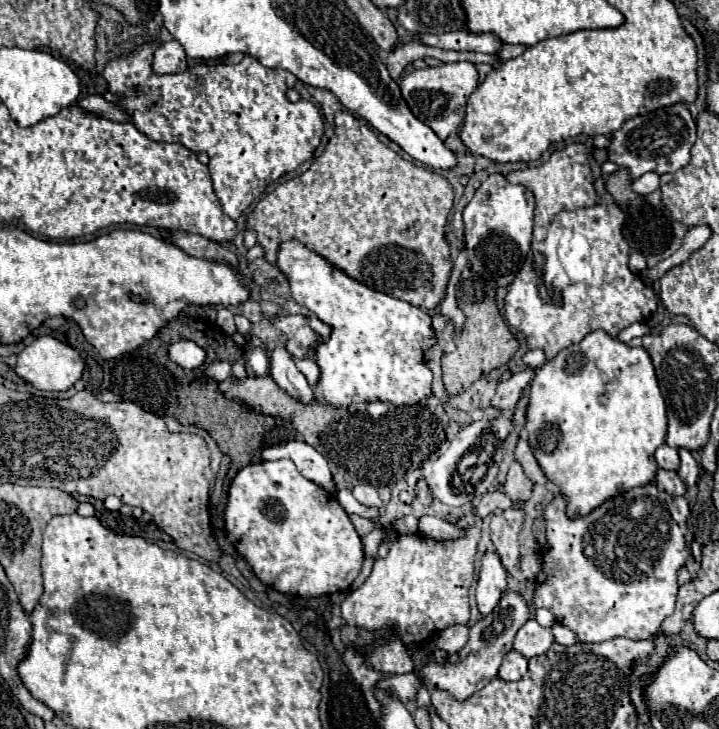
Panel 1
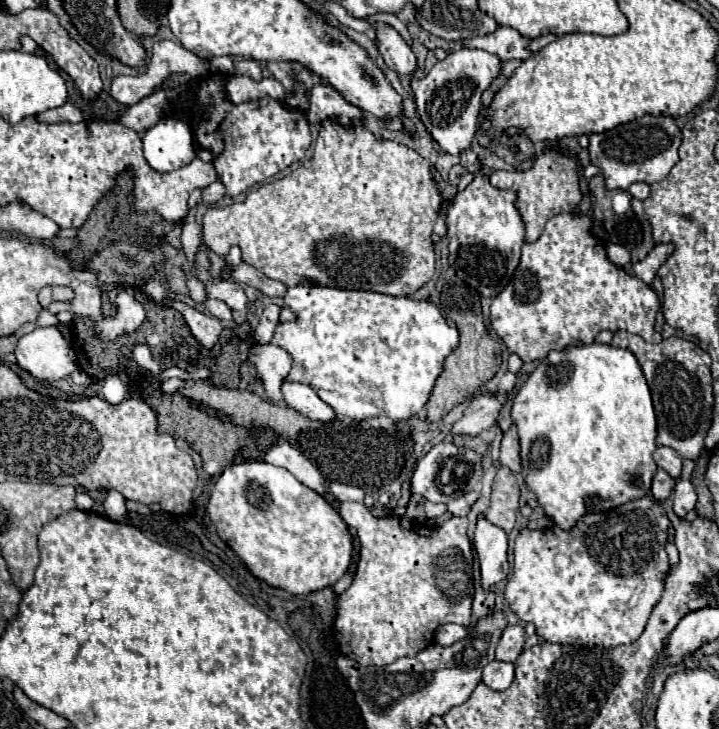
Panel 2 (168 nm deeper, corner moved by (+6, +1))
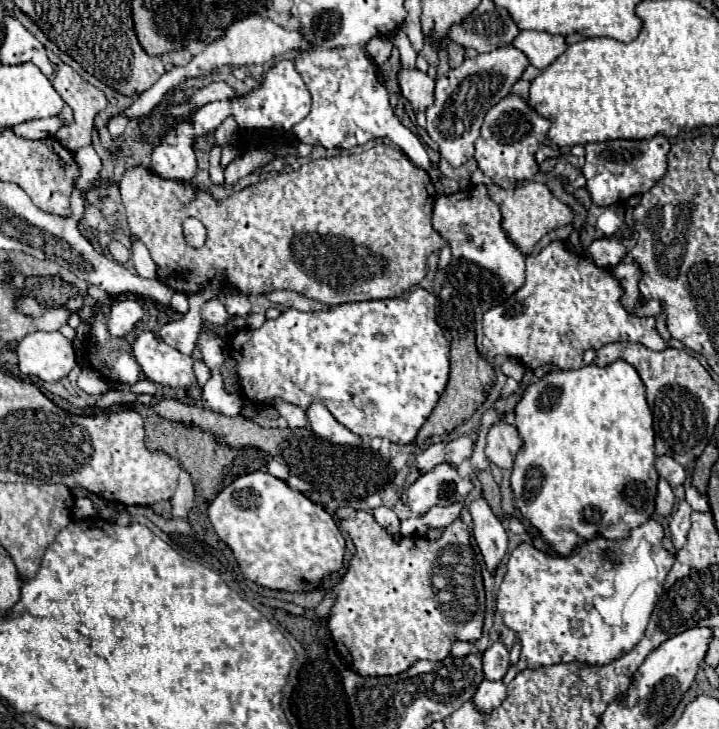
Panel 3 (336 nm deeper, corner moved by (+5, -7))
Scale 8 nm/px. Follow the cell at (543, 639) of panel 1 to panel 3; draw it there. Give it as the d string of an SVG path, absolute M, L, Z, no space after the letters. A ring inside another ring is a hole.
M497 641L483 653L483 673L487 679L503 679L503 675L509 669L509 649Z

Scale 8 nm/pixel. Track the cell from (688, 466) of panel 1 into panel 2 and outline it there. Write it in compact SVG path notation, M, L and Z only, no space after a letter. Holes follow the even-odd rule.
M678 479L674 487L674 513L684 519L688 511L692 511L696 505L696 491L694 485L686 479Z

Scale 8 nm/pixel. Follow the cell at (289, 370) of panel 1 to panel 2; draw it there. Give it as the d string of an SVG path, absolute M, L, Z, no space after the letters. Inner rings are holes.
M284 383L282 385L282 393L284 393L284 401L288 407L296 409L300 415L312 419L312 421L334 421L336 413L334 409L324 403L316 391L308 385L300 385L300 383Z

